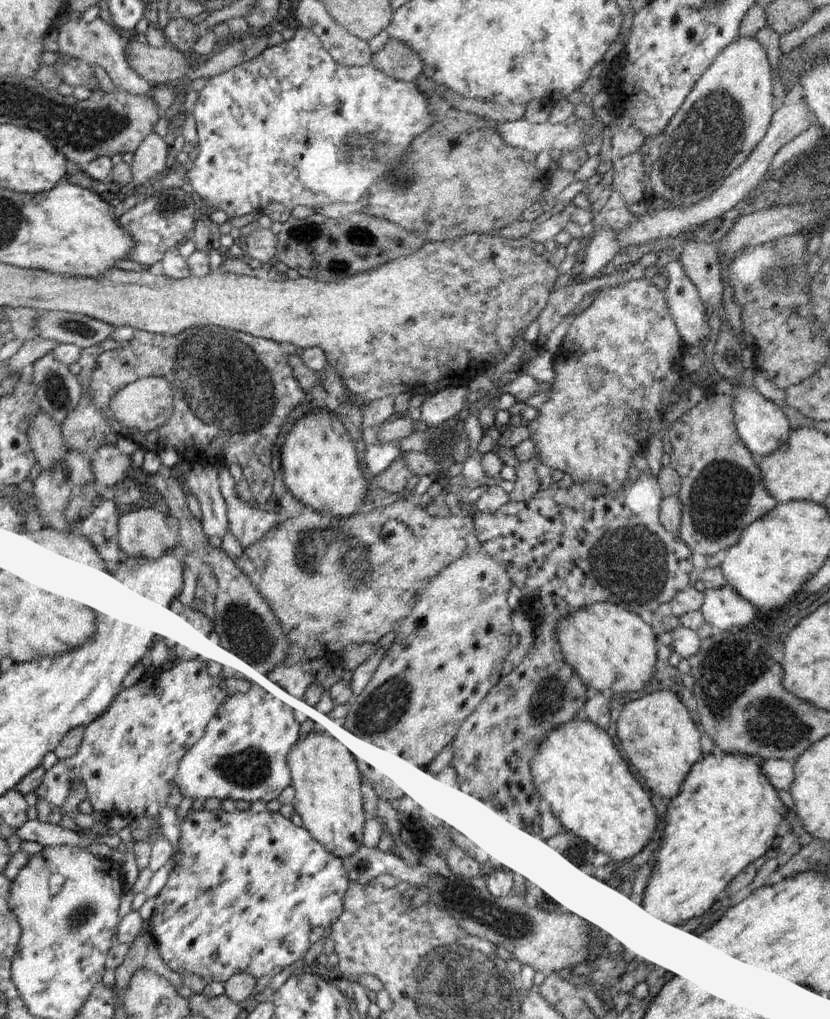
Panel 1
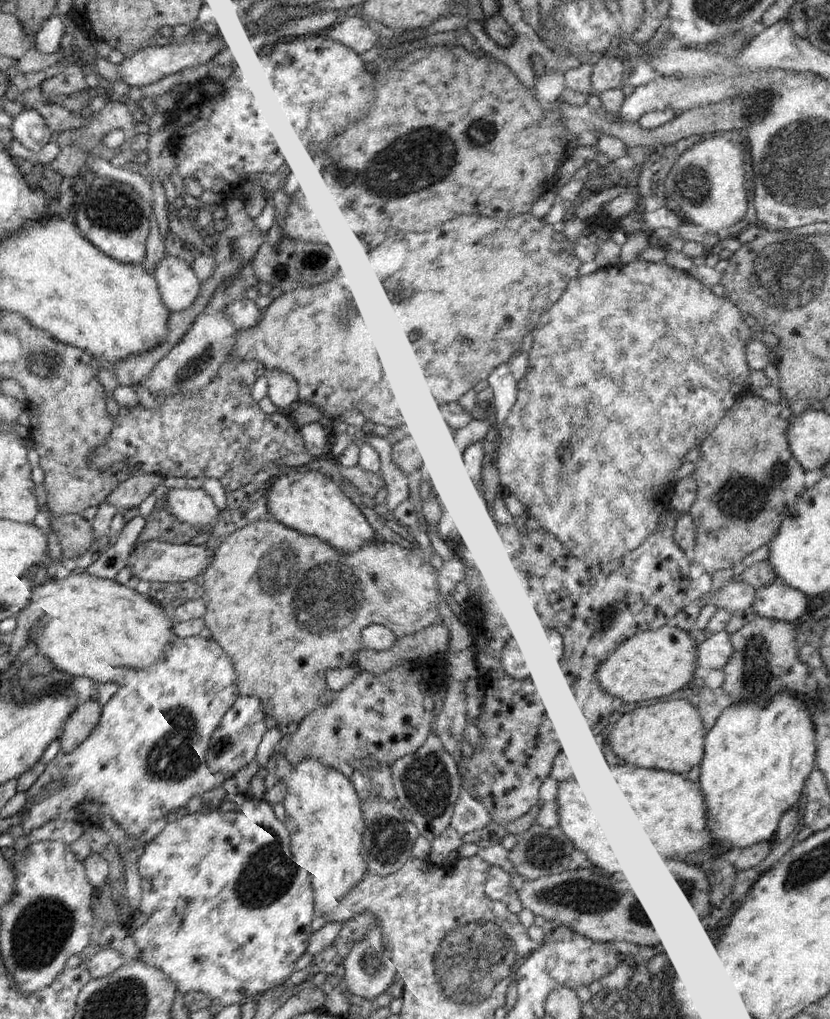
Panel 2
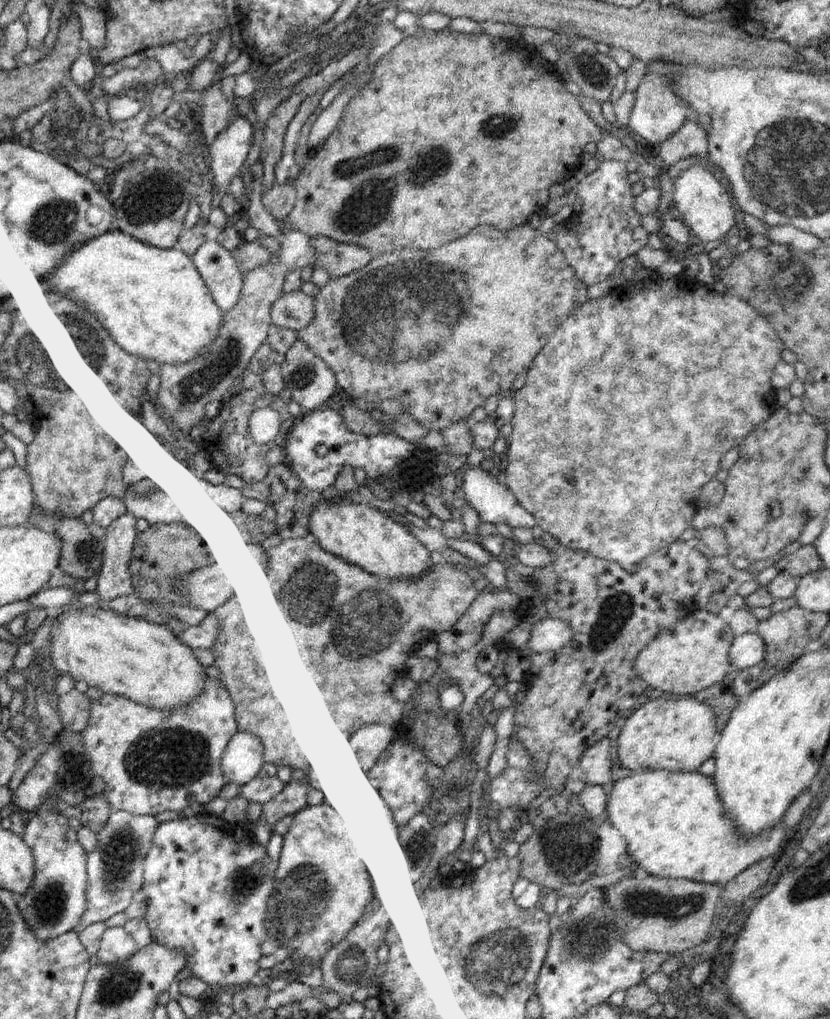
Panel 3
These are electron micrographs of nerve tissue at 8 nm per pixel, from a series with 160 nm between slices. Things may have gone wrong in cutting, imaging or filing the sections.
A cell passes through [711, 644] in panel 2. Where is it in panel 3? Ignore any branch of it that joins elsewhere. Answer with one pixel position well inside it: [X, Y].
[747, 651]

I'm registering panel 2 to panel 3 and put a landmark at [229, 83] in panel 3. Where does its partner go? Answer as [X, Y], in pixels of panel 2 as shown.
[190, 86]

